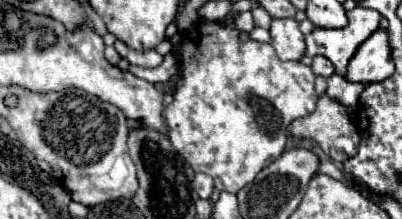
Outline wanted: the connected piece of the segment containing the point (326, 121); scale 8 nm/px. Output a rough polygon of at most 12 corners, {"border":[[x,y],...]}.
{"border":[[321,95],[317,109],[289,125],[289,135],[311,139],[333,161],[347,161],[337,137],[359,143],[347,109]]}

